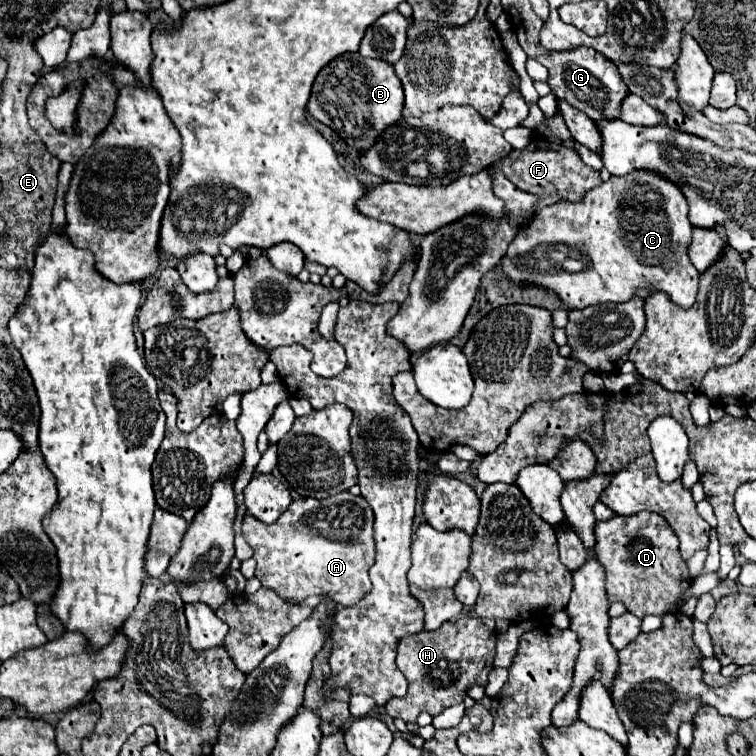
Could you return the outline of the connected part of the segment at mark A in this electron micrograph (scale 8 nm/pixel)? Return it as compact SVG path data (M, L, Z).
M350 491L338 493L328 499L314 499L314 497L304 497L298 501L292 501L288 511L278 517L276 523L266 525L254 515L246 513L242 521L242 535L246 543L254 549L254 561L258 563L256 567L256 577L262 583L262 587L276 591L282 599L294 599L302 601L308 595L332 595L332 599L342 605L350 607L358 603L366 591L370 591L370 579L368 579L368 569L374 563L374 511L368 505L368 501L362 495L352 495Z

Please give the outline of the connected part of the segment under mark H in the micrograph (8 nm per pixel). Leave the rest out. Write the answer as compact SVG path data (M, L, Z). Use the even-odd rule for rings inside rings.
M460 617L446 621L436 631L424 631L400 639L396 665L408 679L408 693L400 699L390 699L386 713L406 723L416 723L422 711L430 715L442 713L446 707L462 703L472 685L486 685L496 655L496 631L478 617Z

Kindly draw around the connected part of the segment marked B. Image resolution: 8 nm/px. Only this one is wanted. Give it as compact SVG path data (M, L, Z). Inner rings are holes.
M344 53L336 59L332 59L316 77L312 95L308 101L308 111L312 117L316 117L320 123L328 125L332 131L336 131L348 145L356 147L358 151L364 151L368 147L374 147L376 137L398 123L402 119L404 111L404 89L400 79L394 73L394 67L382 59L364 59L360 53Z

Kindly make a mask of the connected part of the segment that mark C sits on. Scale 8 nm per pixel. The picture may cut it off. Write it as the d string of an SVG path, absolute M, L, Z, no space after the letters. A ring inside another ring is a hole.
M636 169L622 177L612 175L606 183L590 189L578 203L560 199L554 205L542 207L514 237L500 267L512 285L538 287L554 293L568 309L586 309L608 301L622 303L638 295L640 289L652 293L666 291L680 307L692 307L698 293L700 273L686 255L690 237L692 223L688 219L688 201L682 189L656 171ZM566 265L582 265L582 271L566 271Z

